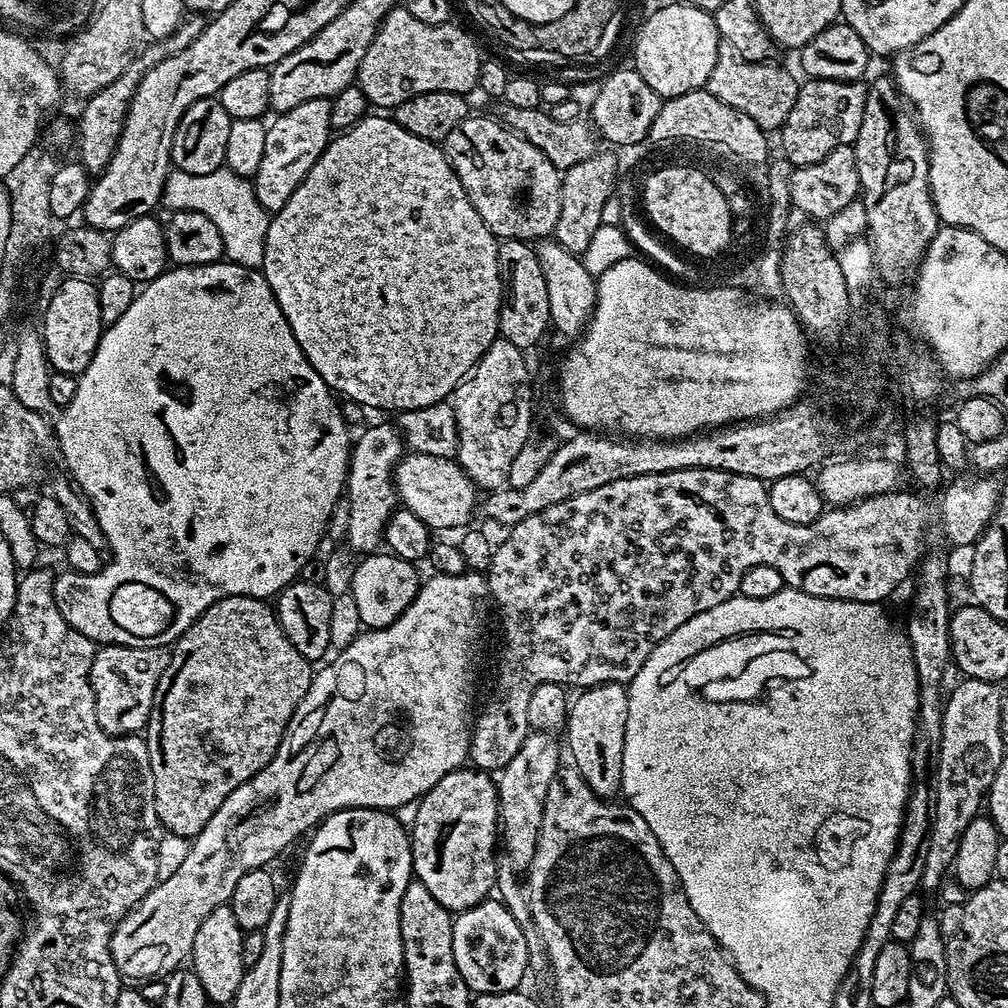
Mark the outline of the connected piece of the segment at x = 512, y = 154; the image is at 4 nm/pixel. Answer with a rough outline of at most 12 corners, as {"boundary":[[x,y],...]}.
{"boundary":[[499,119],[442,147],[497,238],[555,233],[562,172]]}

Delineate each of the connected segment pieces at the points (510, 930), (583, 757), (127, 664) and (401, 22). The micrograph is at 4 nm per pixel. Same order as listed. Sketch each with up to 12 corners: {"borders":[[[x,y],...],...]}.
{"borders":[[[499,899],[453,919],[469,990],[511,992],[529,971],[526,938]],[[628,689],[571,701],[566,752],[594,794],[621,791]],[[111,642],[88,681],[107,736],[147,729],[169,653]],[[388,13],[356,71],[369,105],[468,94],[482,53],[455,22]]]}

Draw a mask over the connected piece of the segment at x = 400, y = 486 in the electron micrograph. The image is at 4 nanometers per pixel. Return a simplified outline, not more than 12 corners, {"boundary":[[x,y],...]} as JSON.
{"boundary":[[409,451],[399,503],[430,530],[463,529],[478,489],[455,459]]}

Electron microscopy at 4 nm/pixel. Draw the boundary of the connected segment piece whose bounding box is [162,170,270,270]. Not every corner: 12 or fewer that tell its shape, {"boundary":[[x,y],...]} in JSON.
{"boundary":[[168,173],[162,204],[206,214],[224,255],[263,265],[270,214],[251,179]]}

